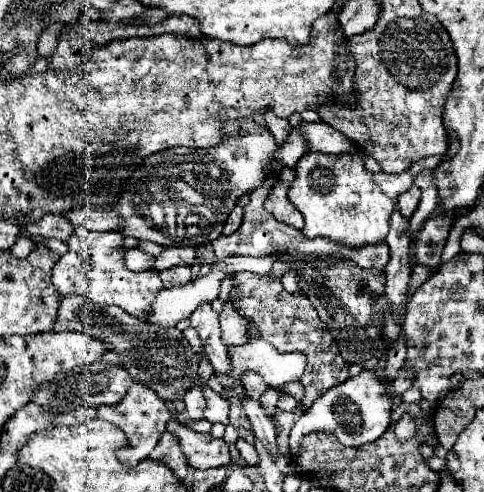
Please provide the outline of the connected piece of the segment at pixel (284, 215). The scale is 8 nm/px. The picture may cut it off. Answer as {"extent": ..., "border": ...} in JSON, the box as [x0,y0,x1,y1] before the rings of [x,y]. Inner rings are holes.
{"extent":[264,181,304,229],"border":[[[278,181],[270,195],[266,197],[264,201],[264,209],[270,211],[274,215],[274,219],[282,221],[282,223],[288,223],[296,229],[302,229],[304,221],[302,221],[302,215],[298,213],[298,209],[294,209],[294,205],[290,205],[290,199],[288,199],[288,189],[290,189],[290,181]]]}

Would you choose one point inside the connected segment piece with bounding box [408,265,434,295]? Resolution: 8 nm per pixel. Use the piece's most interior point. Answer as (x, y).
(419, 273)

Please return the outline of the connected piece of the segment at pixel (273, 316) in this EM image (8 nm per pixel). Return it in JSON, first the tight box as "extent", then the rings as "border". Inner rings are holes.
{"extent":[234,271,348,407],"border":[[[246,271],[234,273],[234,285],[240,287],[240,295],[234,297],[234,307],[260,327],[260,335],[264,341],[268,341],[280,353],[300,351],[308,357],[306,371],[300,377],[300,383],[304,385],[304,397],[302,397],[304,407],[310,407],[314,399],[326,393],[332,385],[346,381],[348,365],[340,357],[338,343],[326,333],[324,323],[320,321],[316,309],[304,295],[286,293],[280,279],[272,275],[260,277],[260,275],[246,273]]]}

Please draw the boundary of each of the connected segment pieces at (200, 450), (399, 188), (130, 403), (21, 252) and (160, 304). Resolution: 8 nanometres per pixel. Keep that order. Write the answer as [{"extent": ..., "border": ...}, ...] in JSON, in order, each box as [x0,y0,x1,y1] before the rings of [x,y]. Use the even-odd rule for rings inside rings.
[{"extent":[168,419,230,469],"border":[[[176,419],[168,423],[168,431],[180,439],[180,449],[186,455],[190,467],[208,469],[230,463],[228,445],[224,439],[214,439],[210,433],[196,433]]]},{"extent":[374,171,412,199],"border":[[[383,171],[375,173],[374,182],[378,187],[382,187],[382,191],[390,197],[396,199],[398,193],[404,193],[408,187],[412,187],[412,177],[410,173],[402,173],[402,175],[386,175]]]},{"extent":[98,383,172,465],"border":[[[134,383],[126,397],[116,403],[116,405],[102,405],[98,407],[98,417],[104,421],[114,423],[116,427],[120,427],[126,437],[128,437],[128,449],[118,453],[118,459],[124,461],[126,465],[138,465],[142,459],[146,459],[150,455],[150,451],[156,447],[160,435],[166,431],[166,423],[172,419],[172,413],[166,407],[166,401],[162,401],[152,389],[148,389],[146,385]]]},{"extent":[10,235,34,257],"border":[[[20,235],[10,251],[12,251],[12,255],[16,255],[16,257],[28,257],[28,253],[30,253],[32,249],[34,249],[34,241],[32,241],[30,237],[26,237],[26,235]]]},{"extent":[146,273,228,327],"border":[[[208,273],[204,277],[198,277],[186,285],[178,285],[172,289],[162,289],[156,295],[156,301],[152,305],[152,315],[146,319],[150,323],[162,325],[162,327],[174,327],[180,319],[186,319],[192,315],[192,311],[206,301],[214,301],[214,297],[220,291],[220,281],[228,273]]]}]

